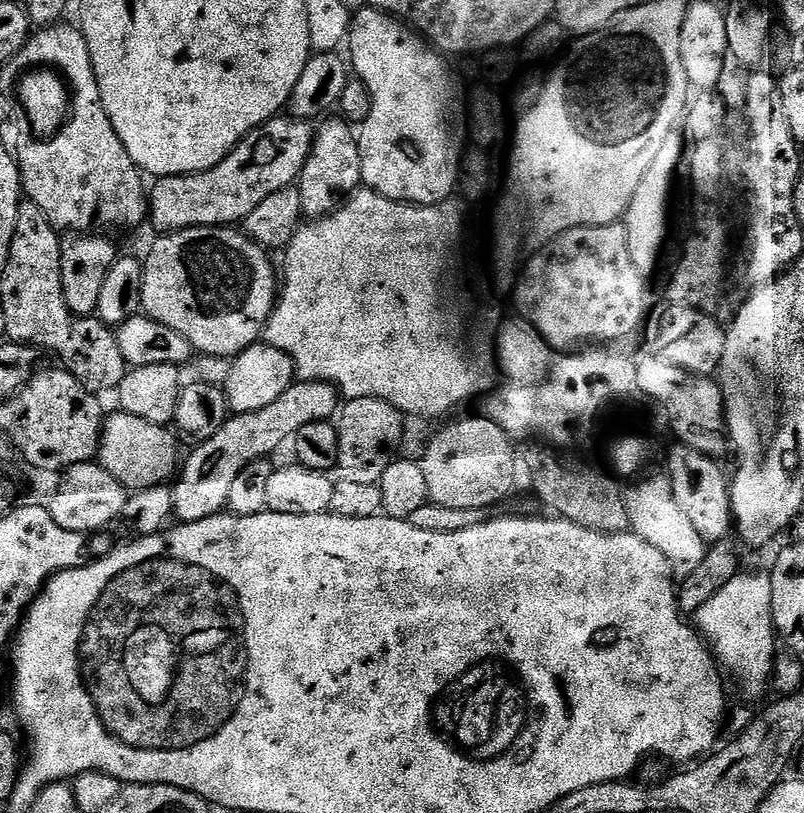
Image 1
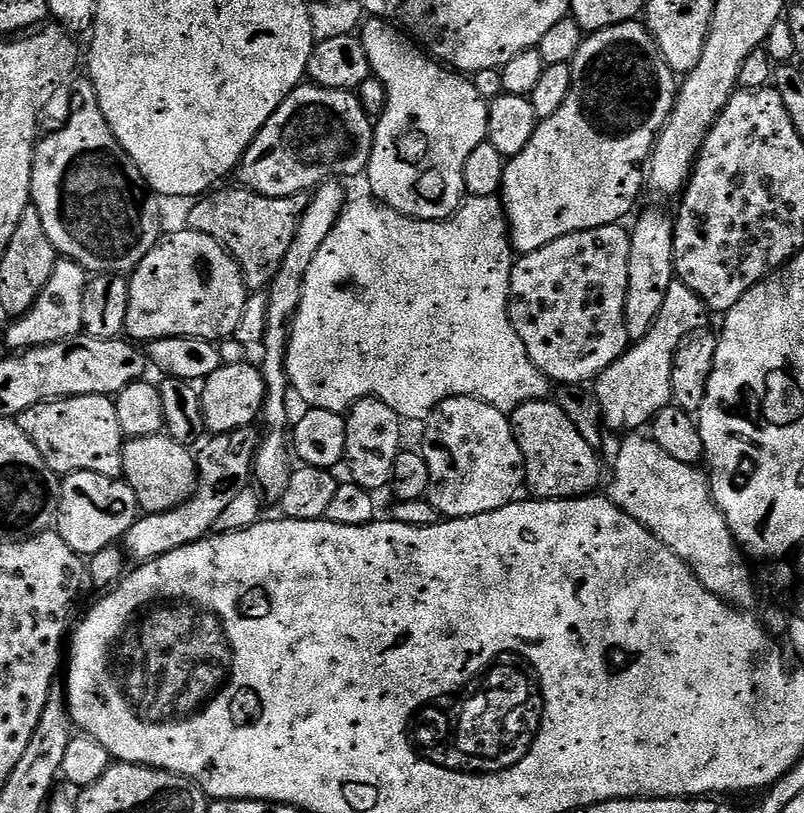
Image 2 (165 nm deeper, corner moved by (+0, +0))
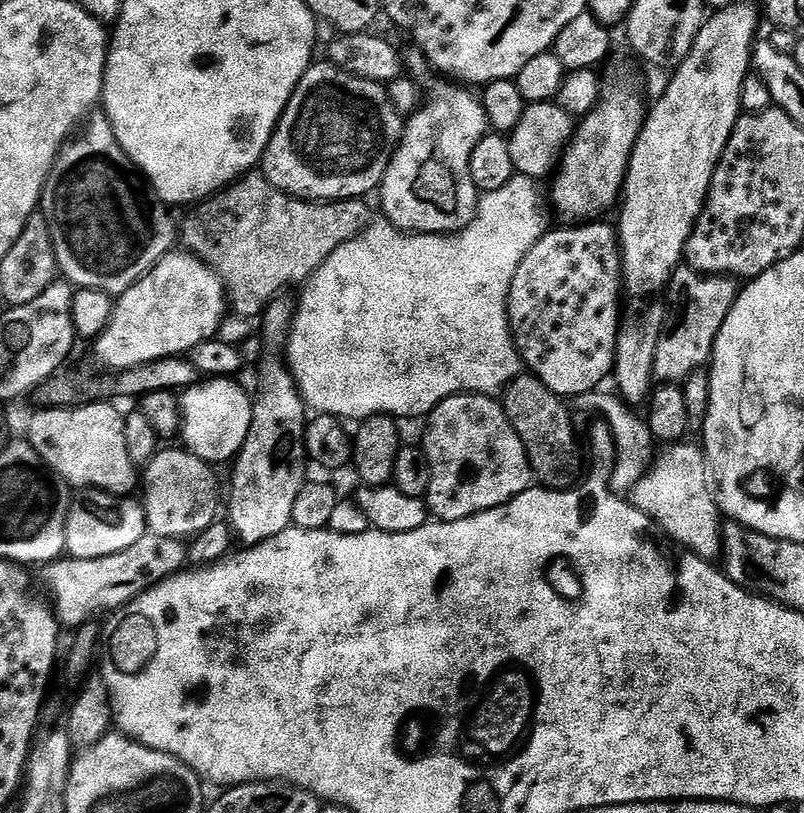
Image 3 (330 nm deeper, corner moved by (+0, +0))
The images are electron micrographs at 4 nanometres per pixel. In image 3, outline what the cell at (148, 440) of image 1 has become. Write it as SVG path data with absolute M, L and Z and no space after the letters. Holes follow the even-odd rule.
M183 447L168 448L157 451L156 455L148 461L142 472L142 503L144 505L144 517L148 523L148 532L154 536L165 536L174 540L195 538L199 532L204 532L217 523L216 511L222 508L222 488L216 485L216 476L213 465L199 460L194 453Z

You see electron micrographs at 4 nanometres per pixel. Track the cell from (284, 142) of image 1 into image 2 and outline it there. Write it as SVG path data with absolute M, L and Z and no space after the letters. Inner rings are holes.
M311 82L301 83L300 87L282 102L282 106L278 106L266 126L262 126L254 142L250 142L246 154L240 160L239 183L263 196L286 198L311 193L333 178L356 176L359 172L360 175L367 173L375 133L373 117L368 115L364 103L355 91L343 92L333 88L321 88Z

